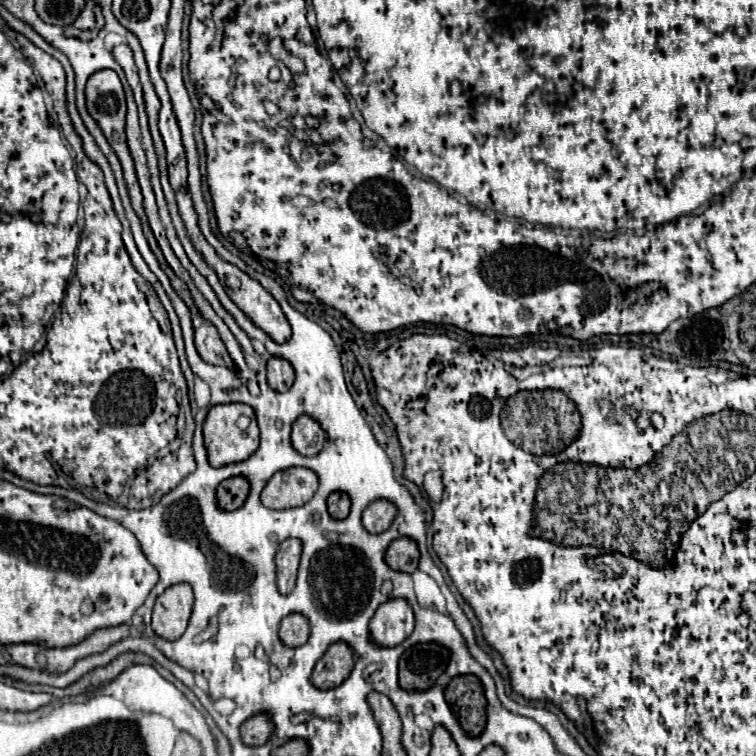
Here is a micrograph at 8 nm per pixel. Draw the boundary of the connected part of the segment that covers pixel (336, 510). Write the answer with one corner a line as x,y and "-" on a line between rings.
332,493
328,497
328,513
334,517
334,519
346,519
348,513
350,513
350,497
346,493

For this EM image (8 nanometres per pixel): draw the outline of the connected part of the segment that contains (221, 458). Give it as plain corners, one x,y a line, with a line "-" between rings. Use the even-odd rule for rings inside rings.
228,403
228,405
214,405
208,411
206,423
204,423
204,443
206,443
206,451
208,451
208,463
212,467
224,467
224,465
232,465
232,463
240,463
244,459
248,459
256,447
258,447
258,425
256,425
256,415
254,409
244,405
244,403
-
240,417
248,417
250,425
246,429
238,427
238,419

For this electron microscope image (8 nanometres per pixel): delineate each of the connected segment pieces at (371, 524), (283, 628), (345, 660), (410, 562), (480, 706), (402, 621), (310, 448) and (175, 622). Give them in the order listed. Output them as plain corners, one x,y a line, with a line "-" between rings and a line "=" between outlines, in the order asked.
378,499
364,509
362,525
368,533
376,535
376,533
384,533
394,517
396,517
396,507
384,499
=
292,613
280,621
278,637
286,647
304,645
308,641
308,635
310,635
310,627
308,627
308,621
304,615
=
334,643
314,665
310,681
316,689
334,689
344,679
348,679
352,667
354,667
352,649
346,643
=
400,537
388,545
384,561
394,571
414,573
418,569
418,557
420,557
420,553
418,553
416,543
408,537
=
474,675
454,677
446,685
446,701
466,735
480,735
486,727
486,697
482,683
=
390,599
380,605
368,625
370,639
378,647
394,647
414,631
414,613
404,599
=
300,415
292,425
292,447
306,457
314,457
322,451
324,445
324,429
310,417
=
178,583
168,587
154,605
152,613
152,629
158,637
176,641
188,625
190,611
192,611
194,595
188,583

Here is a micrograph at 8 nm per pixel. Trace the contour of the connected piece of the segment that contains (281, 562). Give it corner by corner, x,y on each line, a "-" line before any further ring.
286,539
284,543
280,543
280,549
274,561
276,561
278,591
282,595
288,595
294,589
296,569
300,563
300,551
302,551
302,543
298,539

